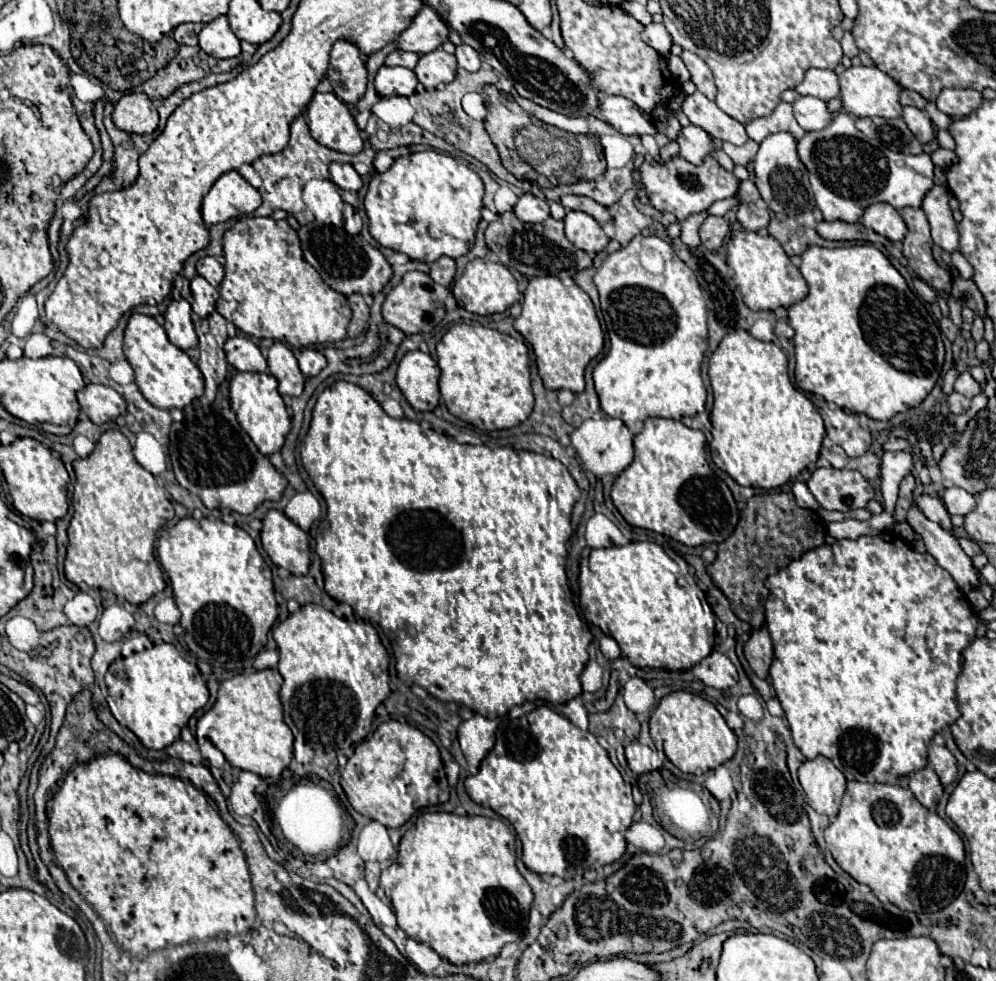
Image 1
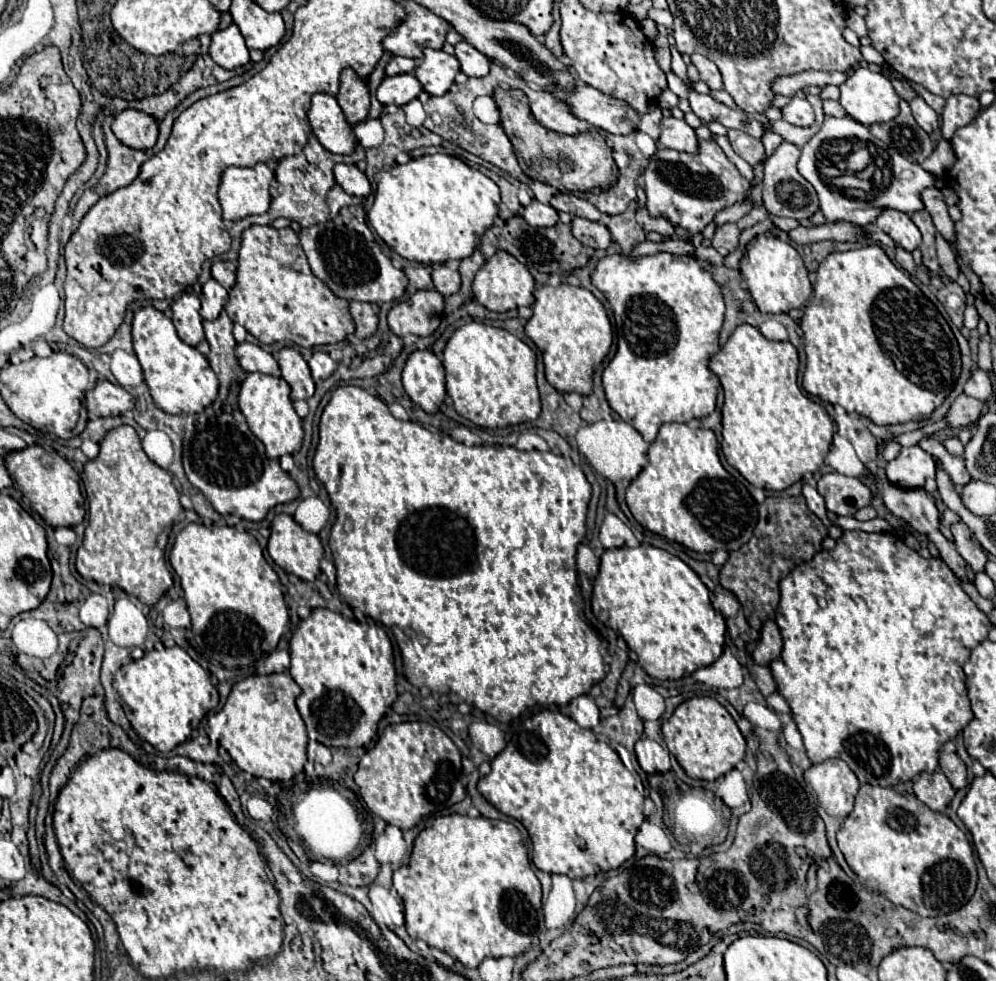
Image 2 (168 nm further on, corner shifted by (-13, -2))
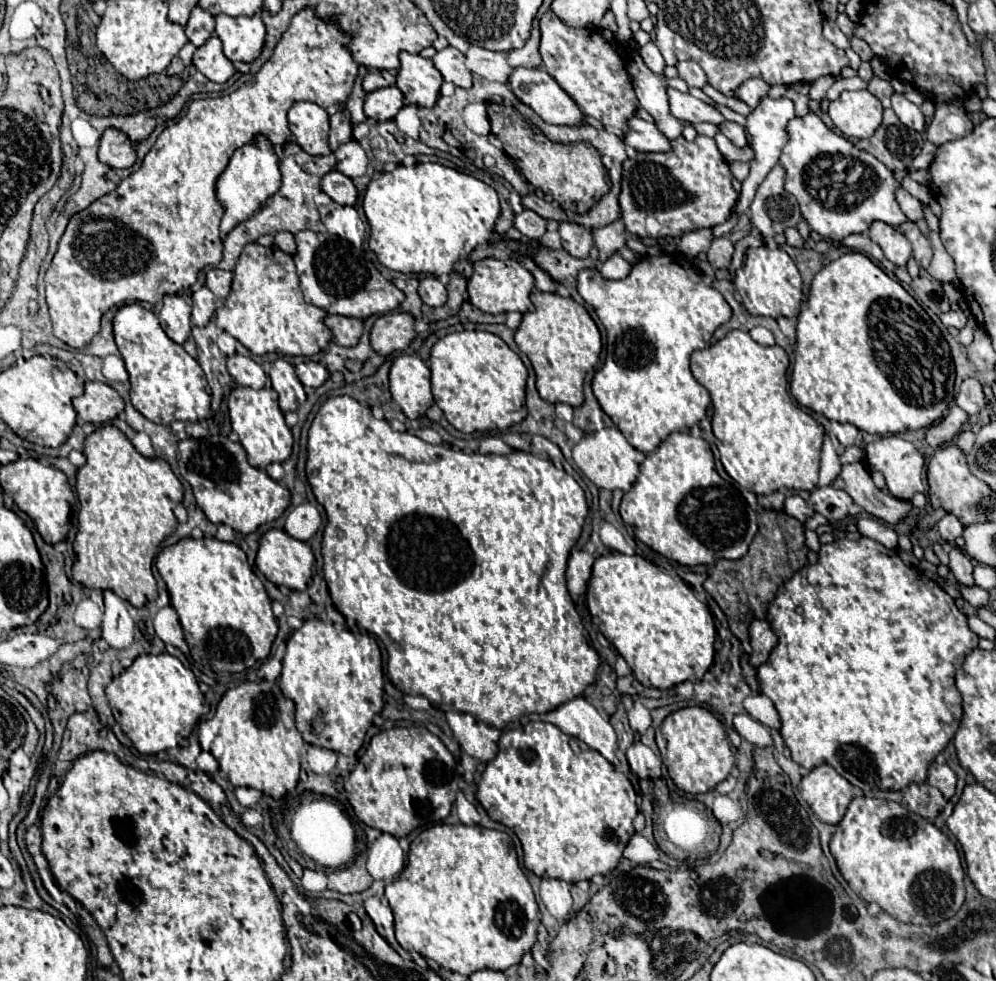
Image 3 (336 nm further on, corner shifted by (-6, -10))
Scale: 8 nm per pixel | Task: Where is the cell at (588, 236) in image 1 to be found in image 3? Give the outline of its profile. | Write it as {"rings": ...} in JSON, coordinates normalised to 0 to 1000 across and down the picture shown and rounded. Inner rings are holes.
{"rings":[[[564,226],[560,236],[564,243],[564,251],[570,259],[574,259],[578,263],[590,263],[592,261],[592,255],[596,253],[594,234],[588,234],[586,230],[582,230],[578,226]]]}

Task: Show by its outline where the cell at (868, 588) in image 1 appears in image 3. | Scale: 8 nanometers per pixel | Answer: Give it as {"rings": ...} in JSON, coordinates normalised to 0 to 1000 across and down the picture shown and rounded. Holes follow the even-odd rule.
{"rings":[[[861,548],[861,550],[839,550],[835,555],[827,555],[821,563],[821,573],[811,575],[797,589],[789,591],[777,610],[777,614],[771,620],[769,632],[777,646],[781,648],[781,656],[777,659],[773,671],[769,677],[761,681],[761,695],[765,707],[769,707],[785,734],[783,748],[789,756],[789,760],[795,767],[795,775],[807,781],[809,785],[815,785],[823,779],[833,779],[841,789],[845,789],[855,801],[865,803],[867,807],[873,805],[906,805],[912,799],[928,797],[932,791],[932,781],[938,777],[940,769],[944,769],[950,758],[958,752],[964,734],[966,734],[966,709],[958,697],[960,683],[968,677],[968,671],[982,661],[982,648],[974,642],[972,630],[960,620],[958,610],[952,608],[938,591],[934,591],[930,585],[926,585],[920,579],[910,577],[900,561],[892,561],[880,550],[873,548]]]}

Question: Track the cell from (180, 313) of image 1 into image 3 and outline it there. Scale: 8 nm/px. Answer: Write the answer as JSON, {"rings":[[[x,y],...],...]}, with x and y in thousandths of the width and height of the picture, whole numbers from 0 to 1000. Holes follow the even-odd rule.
{"rings":[[[167,302],[165,310],[159,320],[161,332],[165,338],[177,349],[185,351],[191,343],[193,330],[191,330],[191,312],[185,308],[183,302]]]}

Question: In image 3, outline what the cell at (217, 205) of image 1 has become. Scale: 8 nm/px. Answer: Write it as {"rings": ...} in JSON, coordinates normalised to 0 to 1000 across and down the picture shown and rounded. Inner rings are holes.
{"rings":[[[259,139],[255,147],[247,147],[235,155],[231,161],[231,167],[221,177],[217,186],[217,202],[225,212],[221,234],[229,239],[239,226],[245,226],[247,222],[253,222],[257,214],[265,210],[265,206],[281,192],[281,173],[279,173],[279,159],[275,157],[273,147]]]}

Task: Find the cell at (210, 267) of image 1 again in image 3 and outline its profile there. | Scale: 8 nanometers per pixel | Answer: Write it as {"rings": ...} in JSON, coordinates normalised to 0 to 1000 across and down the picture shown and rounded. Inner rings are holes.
{"rings":[[[213,273],[207,279],[207,292],[219,302],[219,304],[227,304],[231,300],[231,292],[233,292],[233,277],[221,275],[221,273]]]}

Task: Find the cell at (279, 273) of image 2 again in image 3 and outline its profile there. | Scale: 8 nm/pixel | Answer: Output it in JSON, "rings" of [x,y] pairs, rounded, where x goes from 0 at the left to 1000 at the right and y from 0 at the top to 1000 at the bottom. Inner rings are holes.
{"rings":[[[253,247],[243,255],[241,265],[235,273],[233,298],[225,306],[225,312],[217,316],[217,332],[227,336],[229,340],[233,340],[253,361],[277,359],[277,361],[285,361],[285,363],[313,363],[313,361],[323,359],[333,349],[331,334],[325,330],[327,322],[329,320],[323,314],[305,308],[293,261],[283,257],[275,249],[273,251],[263,251],[259,247]]]}

